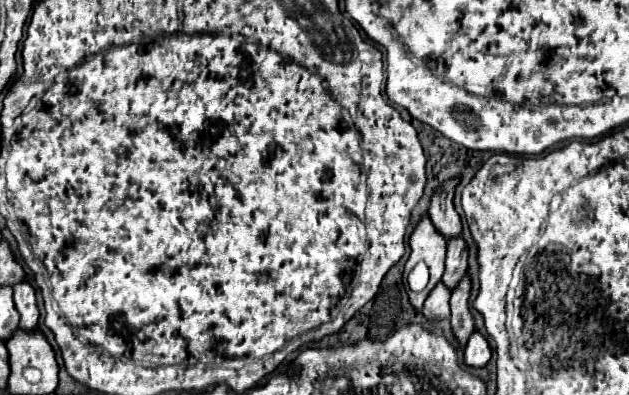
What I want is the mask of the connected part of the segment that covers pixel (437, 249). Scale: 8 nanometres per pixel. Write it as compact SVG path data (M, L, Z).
M423 214L419 224L415 226L411 238L409 238L409 246L411 246L411 256L405 264L405 272L403 272L403 278L407 278L409 270L419 262L423 260L431 272L431 278L429 278L429 284L425 290L421 292L413 292L411 288L407 288L409 292L409 298L411 298L411 304L421 310L423 308L423 302L427 298L427 294L433 290L433 286L441 280L443 276L443 262L445 262L445 248L447 248L447 240L441 232L437 232L437 228L431 224L429 216Z

